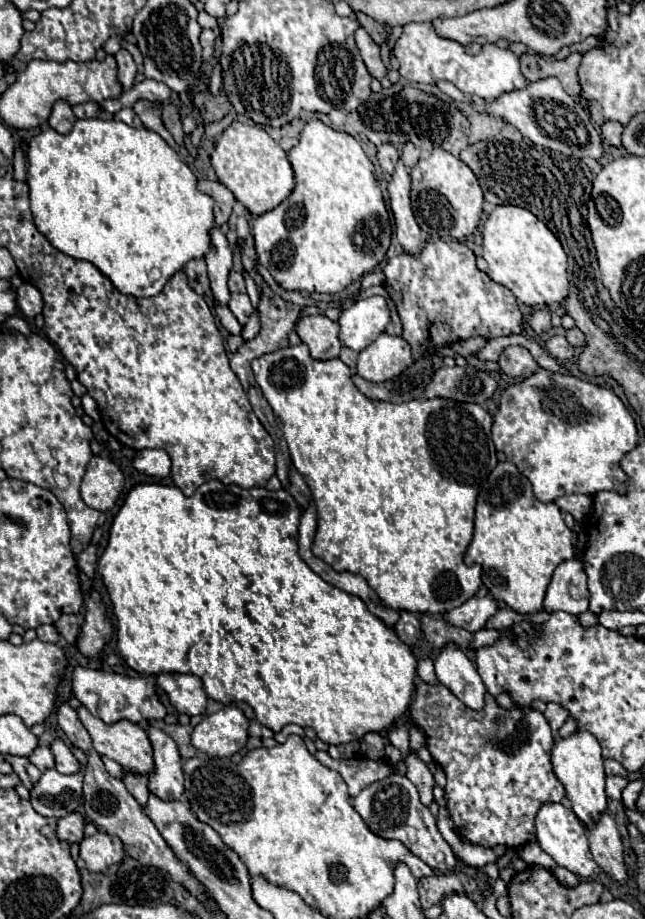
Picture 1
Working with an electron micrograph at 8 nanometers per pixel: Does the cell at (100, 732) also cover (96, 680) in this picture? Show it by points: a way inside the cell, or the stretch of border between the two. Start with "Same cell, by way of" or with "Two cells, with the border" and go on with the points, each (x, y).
Two cells, with the border (81, 706), (84, 706), (94, 717), (98, 717), (106, 725), (114, 725), (114, 723), (124, 719), (132, 723), (144, 725)

